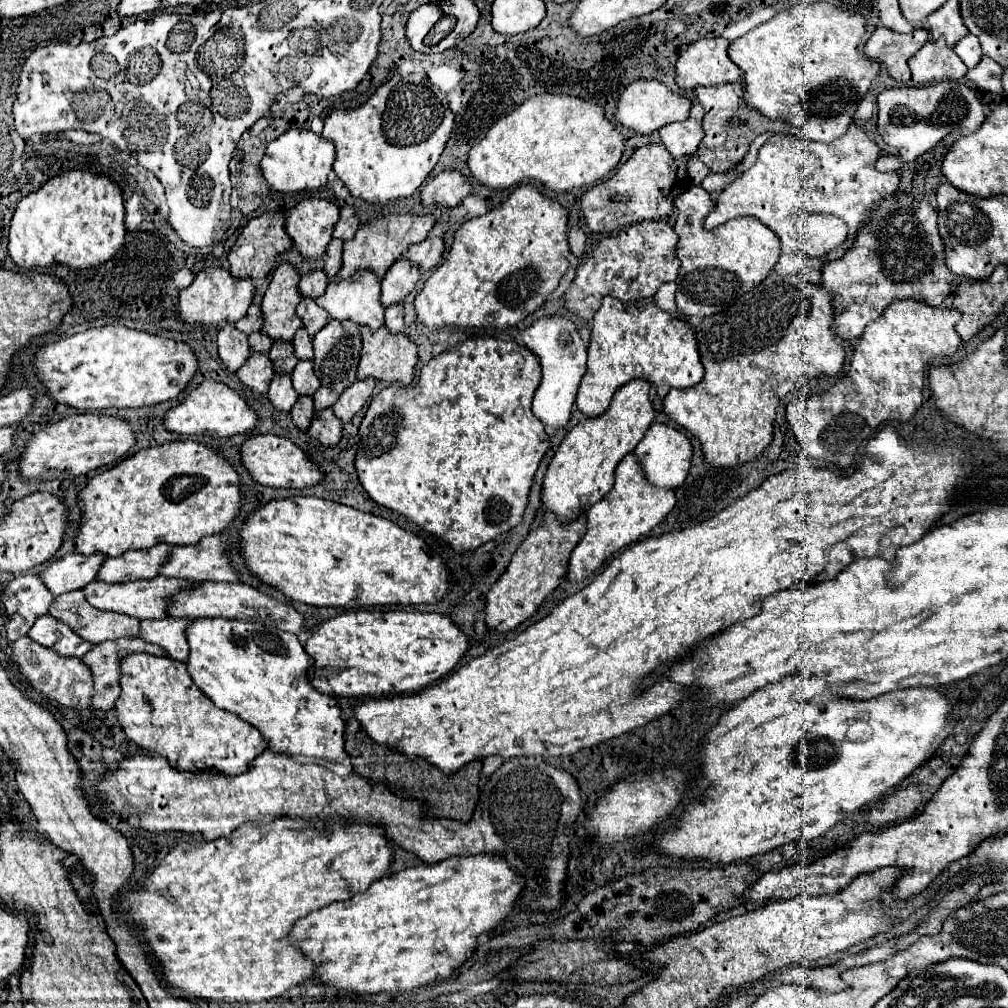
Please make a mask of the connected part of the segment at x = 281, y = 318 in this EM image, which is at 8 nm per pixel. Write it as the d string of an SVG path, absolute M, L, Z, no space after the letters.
M281 263L271 277L271 283L265 291L261 311L263 311L263 333L273 341L291 343L295 331L301 329L301 319L295 315L295 307L301 301L299 289L299 273Z

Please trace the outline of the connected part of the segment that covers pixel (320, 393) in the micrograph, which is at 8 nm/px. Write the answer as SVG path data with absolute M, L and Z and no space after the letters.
M327 387L317 389L317 391L315 391L315 395L313 395L315 411L323 411L323 409L331 407L331 405L337 401L337 397L339 397L339 393L337 393L337 391L331 391L331 389L327 389Z

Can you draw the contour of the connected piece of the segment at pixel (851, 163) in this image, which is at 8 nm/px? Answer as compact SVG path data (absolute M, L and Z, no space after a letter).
M855 123L847 129L845 135L831 143L773 137L761 145L755 165L721 191L713 211L705 217L703 227L715 229L725 221L743 215L759 219L780 239L781 257L773 271L783 277L793 277L793 283L798 278L807 285L815 285L819 281L825 257L809 257L801 249L799 223L807 215L835 215L847 223L849 231L853 231L855 243L861 227L871 223L871 211L887 201L899 185L899 177L895 173L879 173L875 169L877 159L879 147Z

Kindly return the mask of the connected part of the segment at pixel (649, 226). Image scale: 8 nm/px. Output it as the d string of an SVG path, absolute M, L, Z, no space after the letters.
M663 219L639 221L623 227L621 231L609 237L599 239L591 247L591 251L585 257L581 257L575 277L569 289L563 293L565 309L583 321L591 321L597 307L601 307L601 299L605 295L611 295L625 305L629 305L631 301L637 303L639 299L653 297L655 291L663 283L673 281L679 271L675 245L677 245L677 233Z

